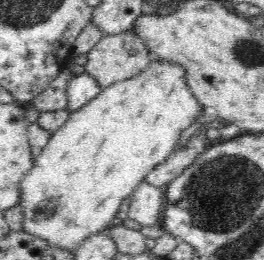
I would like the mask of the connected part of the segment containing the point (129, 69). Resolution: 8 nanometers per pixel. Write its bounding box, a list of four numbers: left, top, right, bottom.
[85,31,153,89]

